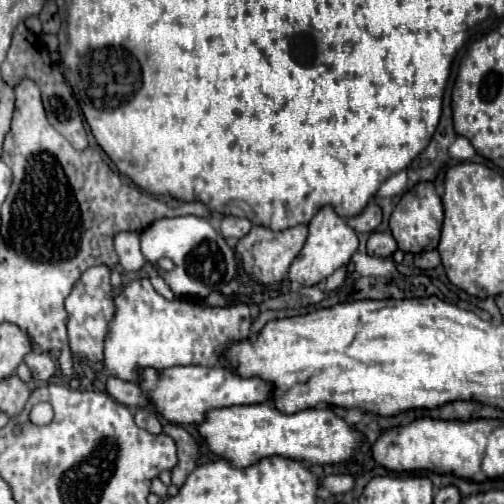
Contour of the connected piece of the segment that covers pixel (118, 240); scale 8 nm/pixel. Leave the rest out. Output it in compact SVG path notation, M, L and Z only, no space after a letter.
M118 232L114 236L114 248L126 272L136 272L142 268L144 256L140 250L140 236L136 232Z

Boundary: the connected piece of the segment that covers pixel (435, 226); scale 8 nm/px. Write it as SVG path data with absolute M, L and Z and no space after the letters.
M418 182L414 188L410 188L394 208L390 216L390 230L392 236L398 242L398 248L402 252L412 252L420 254L424 250L434 250L440 240L440 230L442 230L442 200L434 190L432 182Z

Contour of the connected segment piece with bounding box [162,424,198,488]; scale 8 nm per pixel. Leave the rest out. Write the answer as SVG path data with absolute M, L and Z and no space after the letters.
M164 424L162 432L166 436L170 436L172 440L176 440L178 464L176 464L176 468L172 468L172 484L180 488L184 484L186 476L196 468L198 444L182 426L176 426L176 424Z

